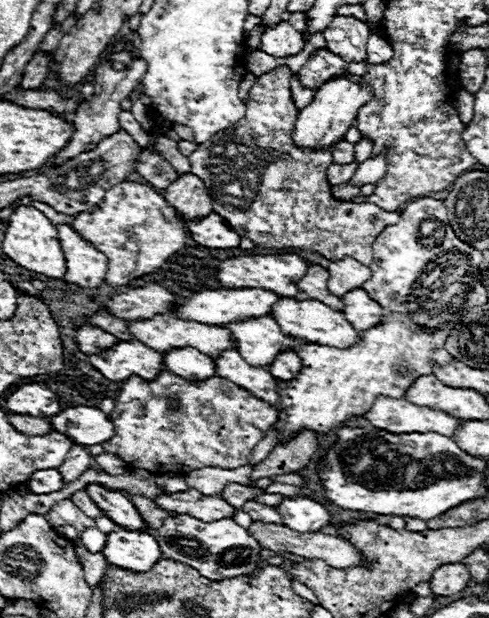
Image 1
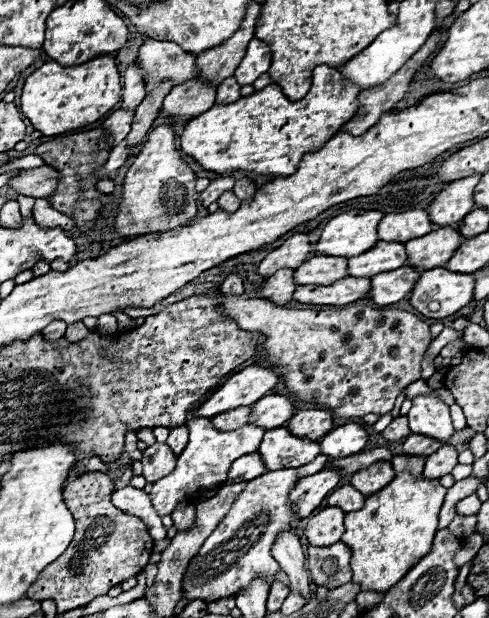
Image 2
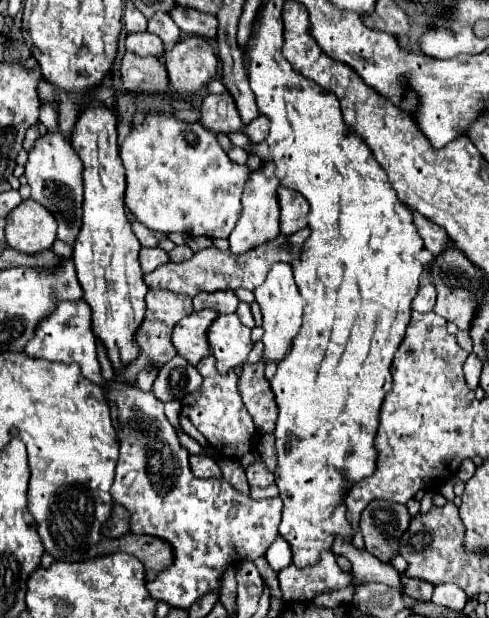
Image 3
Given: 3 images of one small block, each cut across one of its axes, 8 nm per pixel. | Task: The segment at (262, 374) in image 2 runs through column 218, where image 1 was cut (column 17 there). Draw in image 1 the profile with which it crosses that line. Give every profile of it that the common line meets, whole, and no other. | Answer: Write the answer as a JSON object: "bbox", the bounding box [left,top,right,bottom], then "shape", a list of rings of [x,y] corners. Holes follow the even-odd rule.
{"bbox":[6,382,60,418],"shape":[[[30,382],[18,386],[6,398],[6,410],[14,414],[26,414],[36,418],[50,418],[60,412],[56,394],[40,382]]]}

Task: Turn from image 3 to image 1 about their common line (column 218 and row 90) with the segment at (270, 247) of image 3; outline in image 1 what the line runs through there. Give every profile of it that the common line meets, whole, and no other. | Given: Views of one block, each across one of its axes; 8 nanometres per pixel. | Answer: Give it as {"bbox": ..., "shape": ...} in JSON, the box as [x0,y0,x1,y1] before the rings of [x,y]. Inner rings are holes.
{"bbox":[194,66,400,264],"shape":[[[278,66],[262,76],[258,76],[254,88],[250,90],[250,102],[246,106],[244,118],[232,126],[232,130],[222,130],[220,134],[214,134],[208,142],[198,144],[194,158],[194,174],[198,174],[212,196],[212,208],[216,214],[220,214],[228,226],[232,226],[240,236],[250,238],[260,248],[302,248],[318,252],[320,256],[328,260],[342,260],[344,256],[350,256],[358,260],[360,264],[372,262],[372,244],[376,236],[390,224],[396,224],[400,214],[398,212],[386,212],[376,204],[370,202],[344,202],[336,200],[330,192],[330,184],[326,180],[326,168],[332,164],[332,148],[328,150],[312,150],[304,152],[292,142],[294,126],[298,120],[298,108],[294,106],[292,94],[290,94],[290,68]],[[202,146],[204,148],[204,170],[202,172]],[[234,164],[242,166],[242,172],[232,172]],[[230,166],[230,168],[226,168]],[[238,192],[238,194],[236,194]]]}

